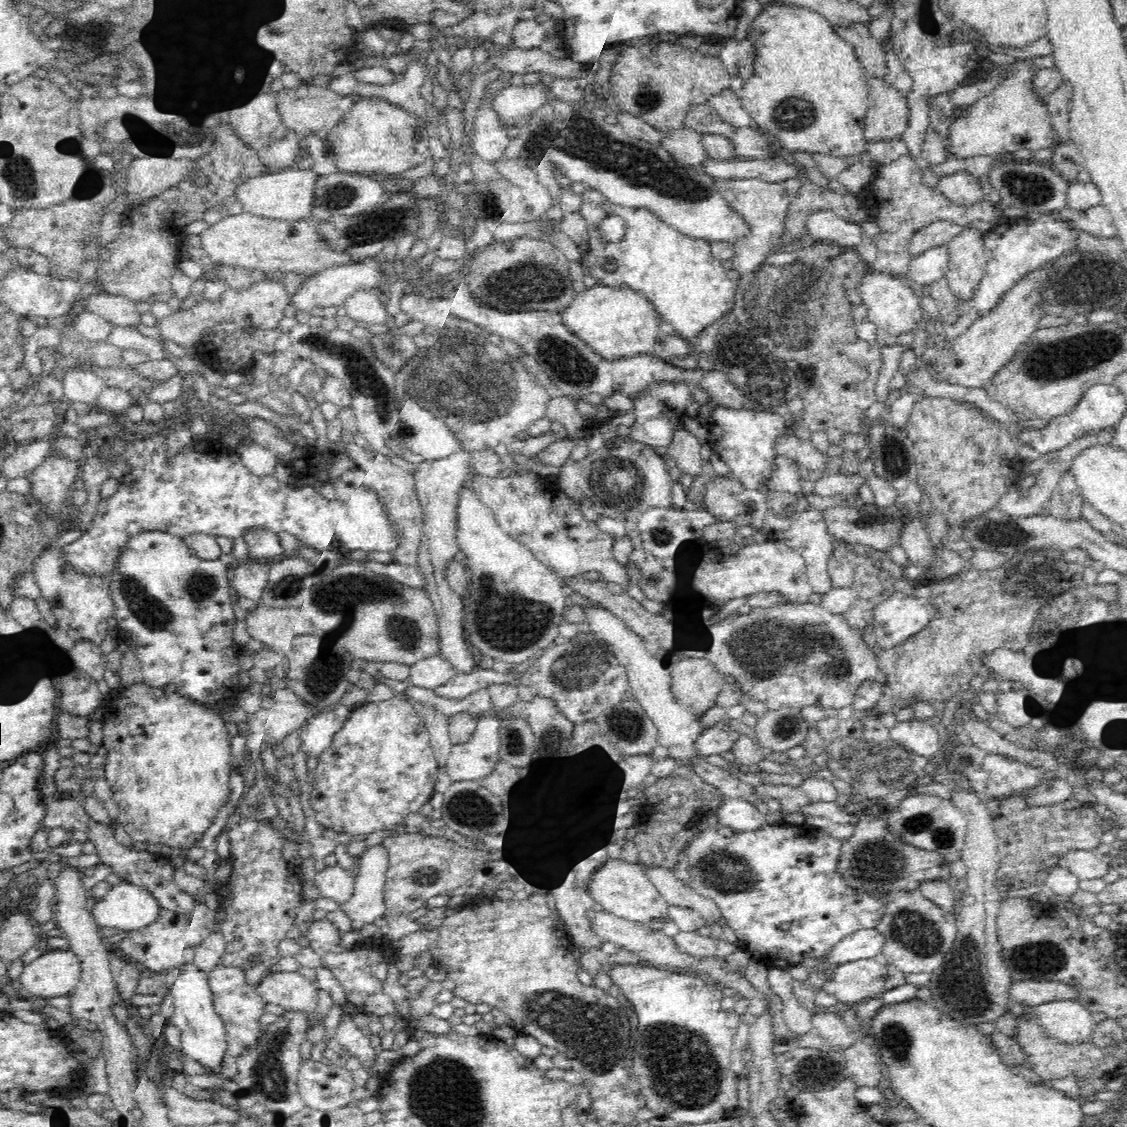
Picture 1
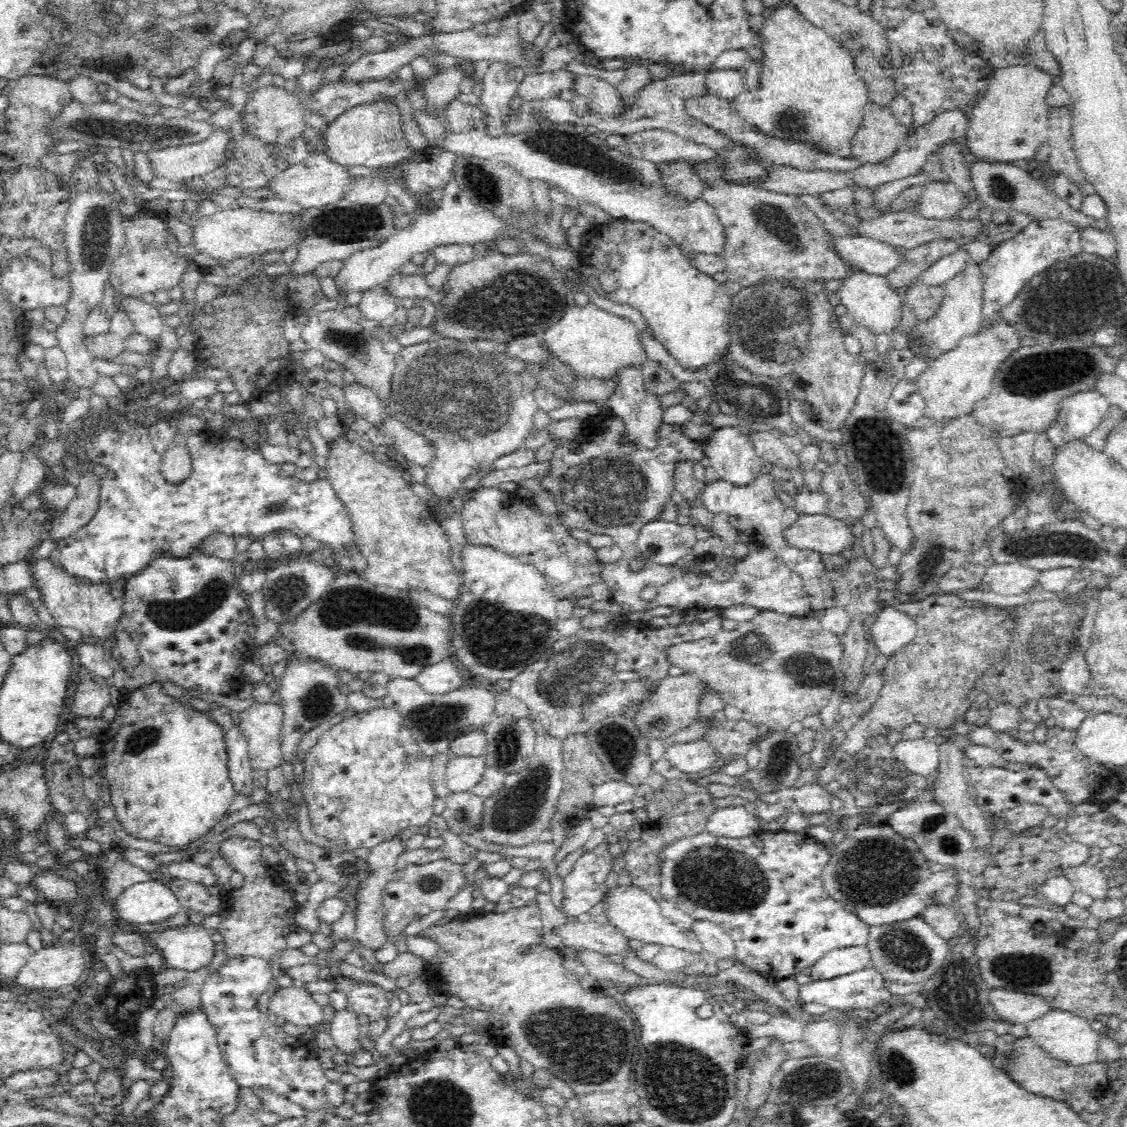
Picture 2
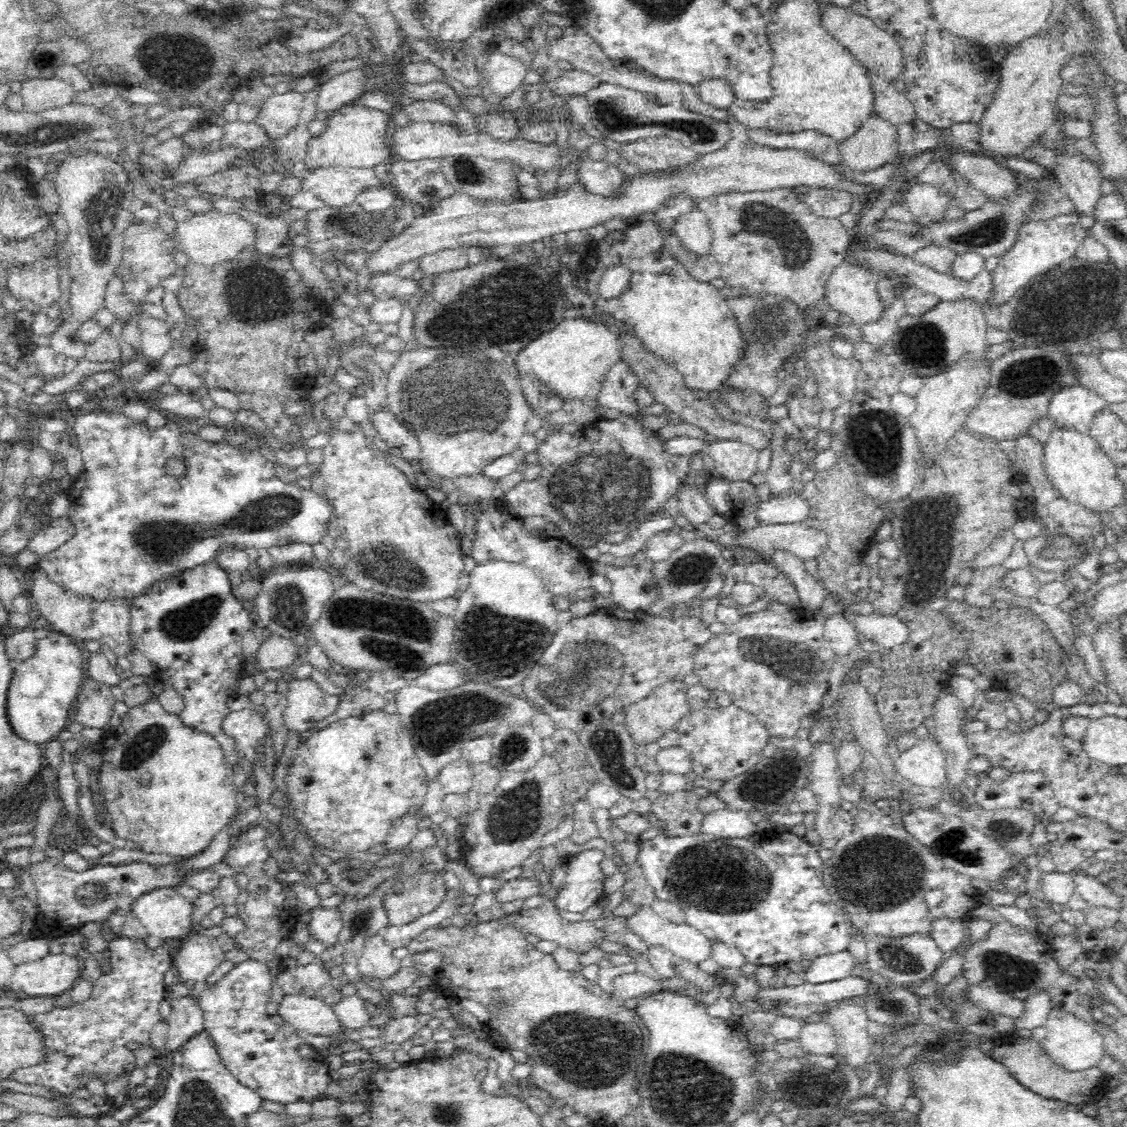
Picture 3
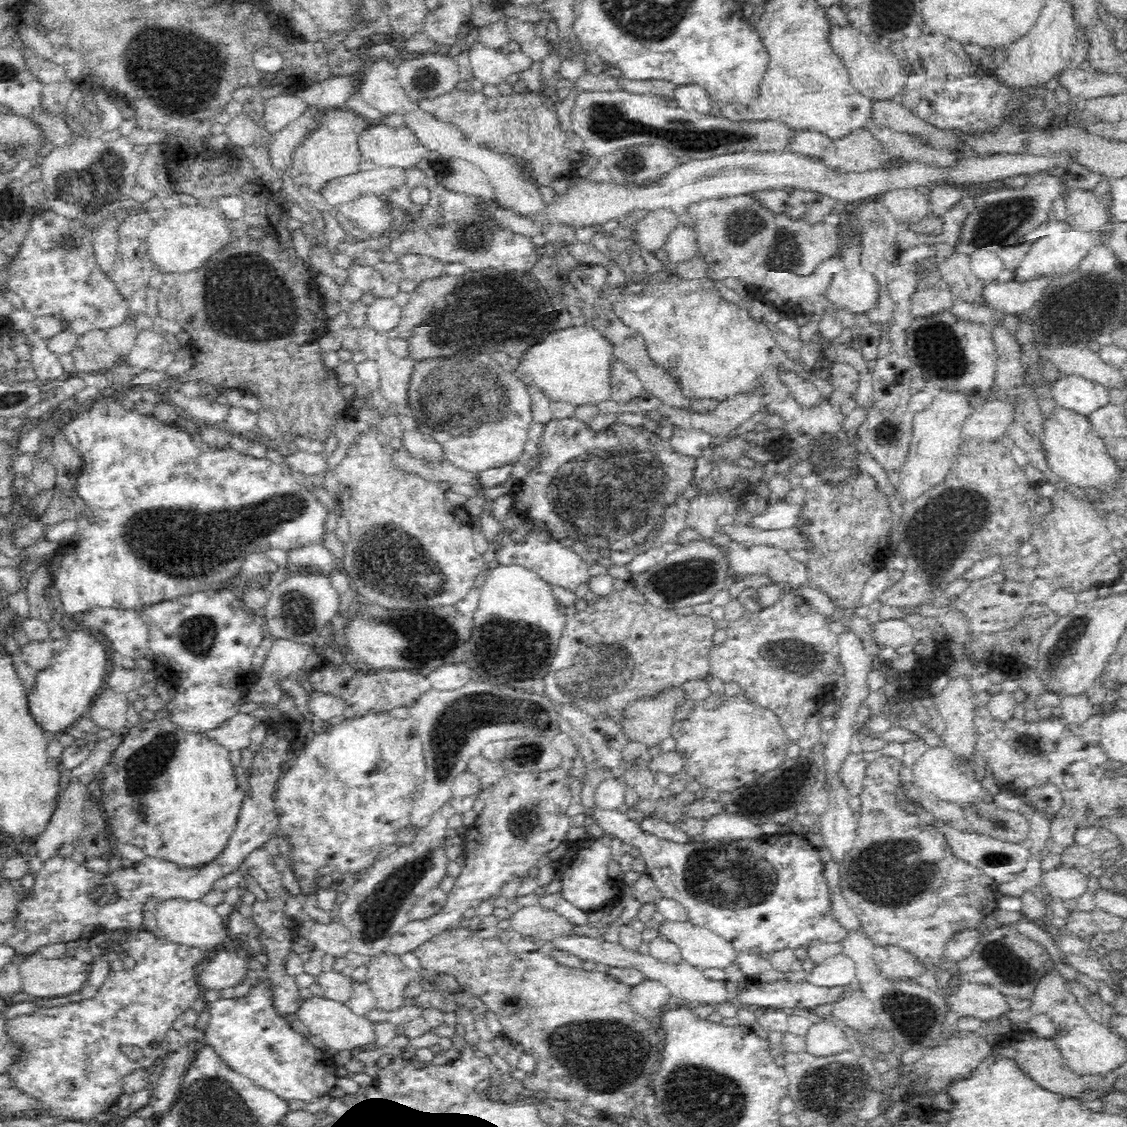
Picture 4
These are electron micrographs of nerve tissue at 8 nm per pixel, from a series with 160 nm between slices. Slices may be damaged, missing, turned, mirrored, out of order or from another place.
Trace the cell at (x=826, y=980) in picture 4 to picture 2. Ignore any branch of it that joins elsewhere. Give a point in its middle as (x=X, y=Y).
(x=841, y=962)

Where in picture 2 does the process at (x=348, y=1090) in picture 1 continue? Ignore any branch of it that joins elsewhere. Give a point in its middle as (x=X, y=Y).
(x=261, y=1056)

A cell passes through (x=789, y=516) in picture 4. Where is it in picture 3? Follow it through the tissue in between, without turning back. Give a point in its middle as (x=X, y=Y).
(x=790, y=509)

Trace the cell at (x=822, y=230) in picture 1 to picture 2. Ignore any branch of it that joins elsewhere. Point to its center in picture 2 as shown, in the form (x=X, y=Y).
(x=864, y=254)

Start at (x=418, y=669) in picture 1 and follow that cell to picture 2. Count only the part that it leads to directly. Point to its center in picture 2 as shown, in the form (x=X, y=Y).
(x=446, y=676)

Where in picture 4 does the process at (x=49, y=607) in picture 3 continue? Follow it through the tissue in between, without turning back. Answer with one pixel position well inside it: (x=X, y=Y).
(x=129, y=635)

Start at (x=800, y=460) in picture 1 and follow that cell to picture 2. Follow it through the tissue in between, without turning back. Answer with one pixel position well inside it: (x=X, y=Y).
(x=768, y=447)

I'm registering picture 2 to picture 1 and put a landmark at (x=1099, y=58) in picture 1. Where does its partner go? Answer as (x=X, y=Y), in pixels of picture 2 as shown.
(x=1095, y=68)

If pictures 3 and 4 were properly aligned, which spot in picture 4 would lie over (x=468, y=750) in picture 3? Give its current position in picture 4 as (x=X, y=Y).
(x=479, y=748)

